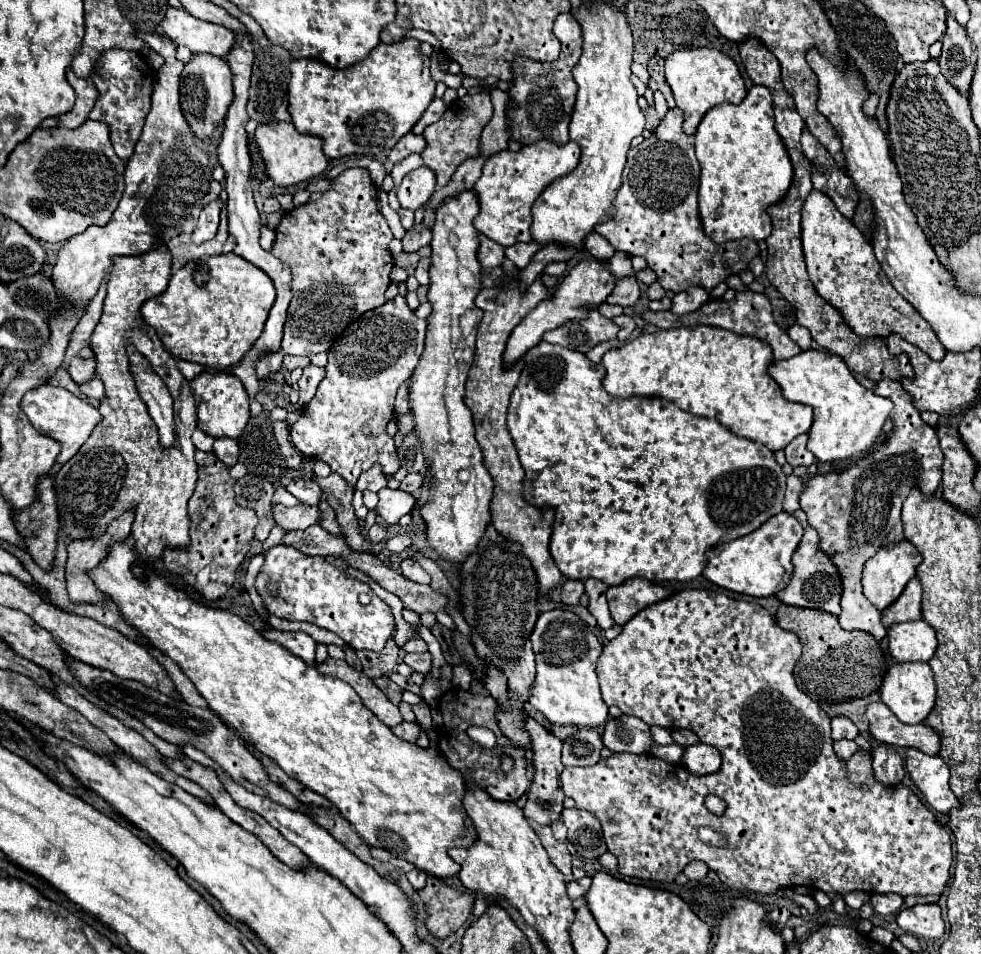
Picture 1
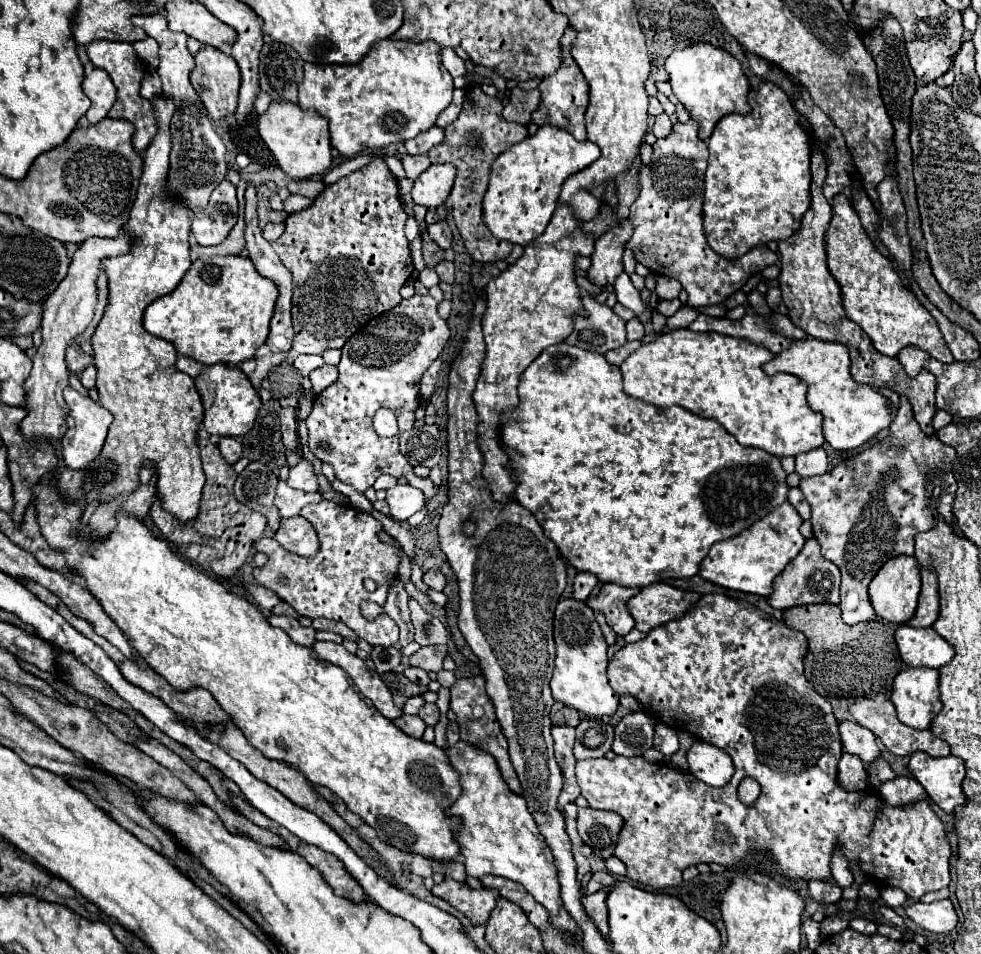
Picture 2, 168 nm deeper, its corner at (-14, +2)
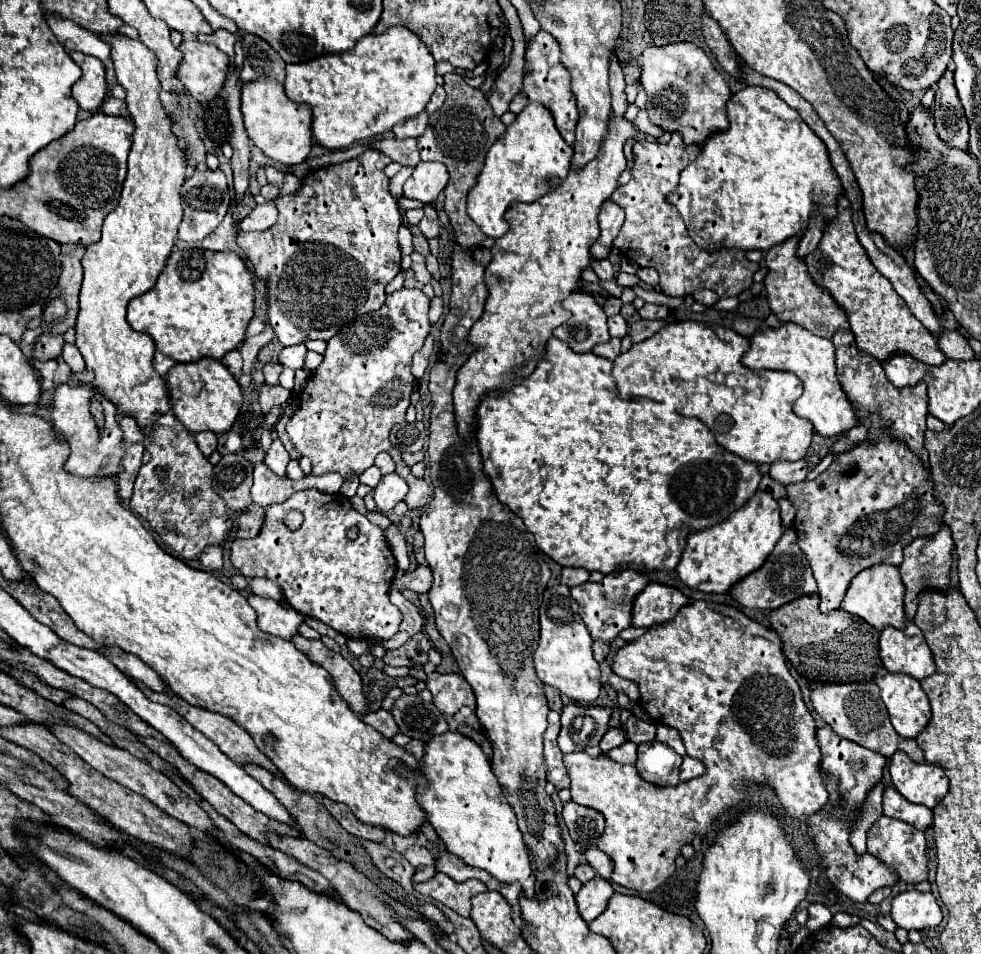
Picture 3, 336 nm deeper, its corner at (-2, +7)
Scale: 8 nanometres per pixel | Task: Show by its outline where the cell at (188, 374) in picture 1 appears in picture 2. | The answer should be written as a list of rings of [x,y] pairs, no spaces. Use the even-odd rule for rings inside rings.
[[[179,355],[175,367],[177,367],[179,371],[191,375],[193,379],[195,379],[195,377],[201,373],[201,369],[203,369],[203,365],[201,365],[199,361],[195,361],[195,359],[191,359],[191,357],[183,357],[183,355]]]

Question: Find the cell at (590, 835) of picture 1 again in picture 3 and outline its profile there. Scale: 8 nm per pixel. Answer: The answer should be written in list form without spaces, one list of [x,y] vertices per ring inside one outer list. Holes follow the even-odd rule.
[[[567,802],[563,806],[563,820],[565,820],[575,844],[579,844],[583,850],[597,846],[597,840],[605,828],[603,814],[599,814],[593,808],[587,808],[587,806]]]

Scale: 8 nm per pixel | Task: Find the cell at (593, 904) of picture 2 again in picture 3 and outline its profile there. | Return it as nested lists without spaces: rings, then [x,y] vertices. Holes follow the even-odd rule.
[[[595,876],[587,884],[583,884],[579,894],[575,896],[579,914],[583,916],[583,920],[593,922],[607,908],[607,902],[611,896],[613,896],[613,886],[601,876]]]

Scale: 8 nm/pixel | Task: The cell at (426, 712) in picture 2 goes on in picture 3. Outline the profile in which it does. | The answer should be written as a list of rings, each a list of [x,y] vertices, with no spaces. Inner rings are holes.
[[[401,694],[395,700],[391,714],[395,718],[395,724],[399,726],[399,732],[413,740],[427,742],[429,738],[439,736],[449,728],[443,714],[421,696]]]

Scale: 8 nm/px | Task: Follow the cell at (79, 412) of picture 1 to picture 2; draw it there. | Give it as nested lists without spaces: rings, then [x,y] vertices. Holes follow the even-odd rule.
[[[71,387],[65,389],[65,403],[69,407],[69,413],[65,417],[67,433],[61,439],[61,443],[63,443],[63,461],[71,469],[83,469],[89,461],[93,461],[99,455],[99,449],[105,443],[105,435],[107,435],[107,429],[109,429],[113,417],[107,409],[103,409],[91,397],[83,397],[81,393],[77,393]]]

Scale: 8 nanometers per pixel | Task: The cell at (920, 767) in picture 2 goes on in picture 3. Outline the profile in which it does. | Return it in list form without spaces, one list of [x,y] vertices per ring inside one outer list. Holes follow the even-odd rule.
[[[895,752],[889,764],[893,786],[905,796],[909,802],[923,804],[927,808],[935,808],[939,798],[943,798],[949,790],[949,780],[939,766],[931,764],[915,764],[903,752]]]

